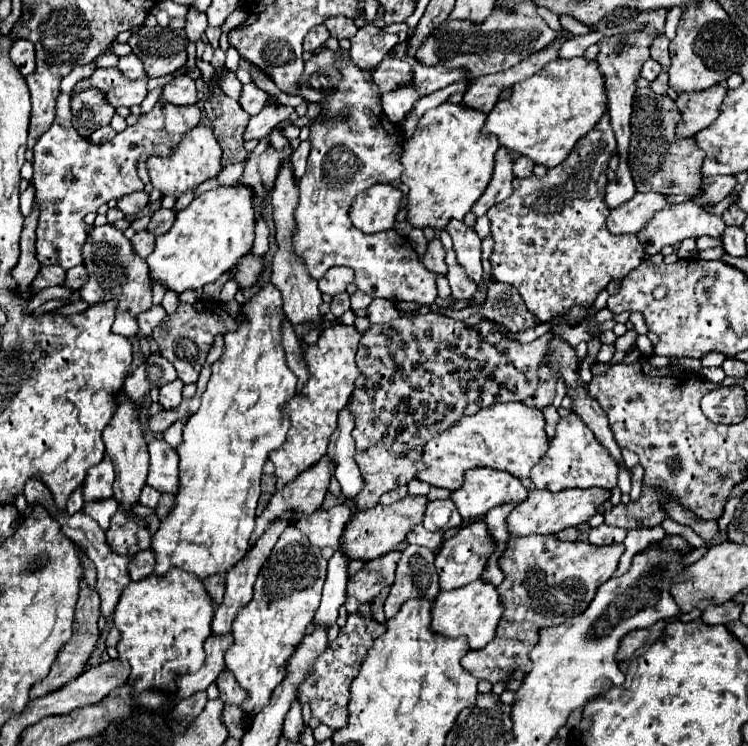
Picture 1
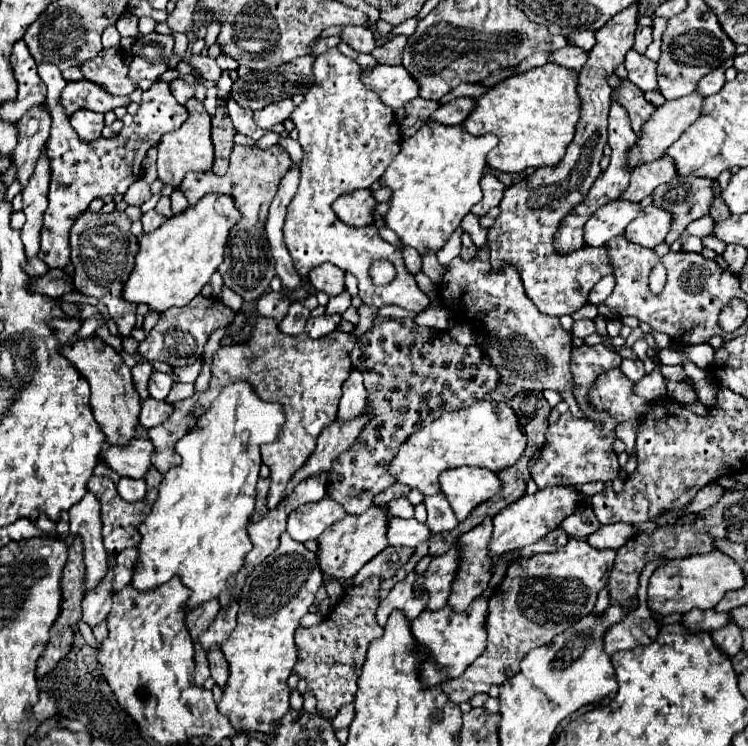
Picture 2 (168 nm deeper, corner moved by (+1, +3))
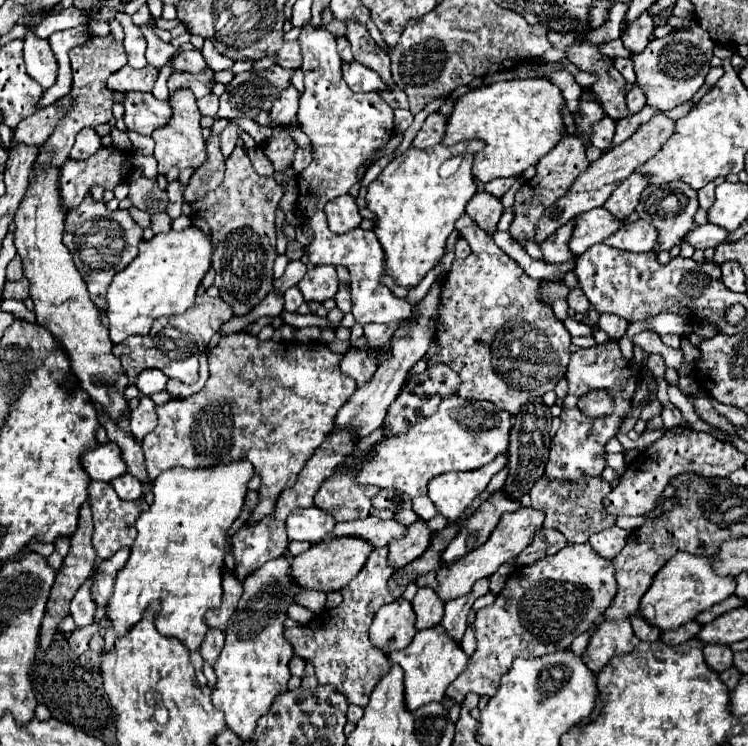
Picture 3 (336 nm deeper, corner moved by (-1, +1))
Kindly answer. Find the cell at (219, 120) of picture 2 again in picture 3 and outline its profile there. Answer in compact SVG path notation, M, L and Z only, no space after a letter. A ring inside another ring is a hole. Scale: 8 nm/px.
M212 134L208 138L208 160L192 174L186 190L184 200L188 204L198 202L198 198L204 198L206 192L214 190L222 182L222 170L224 170L224 158L218 150L218 136Z

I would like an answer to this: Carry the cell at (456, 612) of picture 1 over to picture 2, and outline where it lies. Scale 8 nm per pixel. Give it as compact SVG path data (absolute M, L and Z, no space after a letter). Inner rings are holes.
M478 596L464 612L454 612L454 608L446 606L440 610L424 610L418 618L412 620L412 632L416 640L430 650L430 658L420 666L420 676L426 686L438 684L446 678L456 678L464 672L468 664L472 664L486 648L486 618L488 618L488 598ZM438 668L446 668L436 672Z

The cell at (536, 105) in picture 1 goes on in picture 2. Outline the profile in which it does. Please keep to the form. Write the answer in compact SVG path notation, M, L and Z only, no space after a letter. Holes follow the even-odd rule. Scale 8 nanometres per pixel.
M556 62L510 76L478 98L476 110L462 124L470 134L496 134L498 146L488 154L488 166L502 172L524 172L528 166L556 166L574 138L574 128L582 116L578 96L578 72Z

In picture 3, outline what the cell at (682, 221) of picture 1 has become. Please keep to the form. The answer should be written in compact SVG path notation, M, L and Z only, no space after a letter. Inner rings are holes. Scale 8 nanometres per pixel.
M626 222L618 228L618 232L614 232L612 236L608 236L604 240L604 244L618 248L618 250L626 250L626 252L650 252L654 248L656 242L656 230L650 226L650 222Z

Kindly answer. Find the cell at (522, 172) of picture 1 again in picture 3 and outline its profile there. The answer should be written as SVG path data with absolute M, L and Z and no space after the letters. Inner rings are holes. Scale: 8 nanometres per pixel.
M498 178L498 180L494 180L494 182L486 182L484 192L492 194L492 196L496 196L496 198L500 200L514 182L516 182L516 178Z

